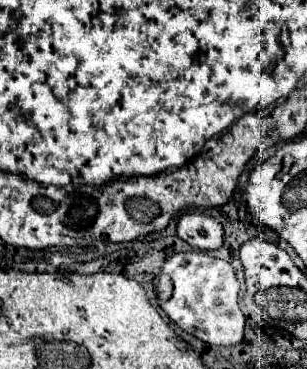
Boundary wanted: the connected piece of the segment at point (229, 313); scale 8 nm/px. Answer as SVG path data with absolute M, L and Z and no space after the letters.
M207 252L171 254L157 280L159 306L185 332L211 346L235 346L243 340L245 318L239 310L239 282L227 260L209 256Z

